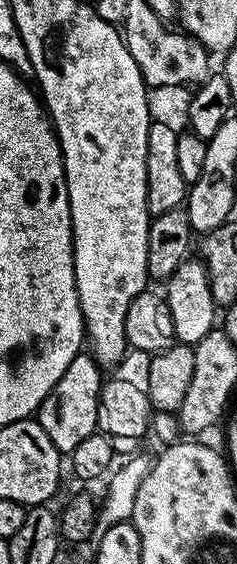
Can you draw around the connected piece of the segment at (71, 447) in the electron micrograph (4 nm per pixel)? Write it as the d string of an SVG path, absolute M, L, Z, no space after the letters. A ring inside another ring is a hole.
M88 352L78 353L75 359L71 359L71 364L67 366L67 371L55 383L55 387L43 399L43 403L38 407L35 419L47 431L47 439L55 443L55 447L62 455L71 455L87 435L98 432L99 418L102 416L101 391L103 378L101 379L102 366L96 357Z

